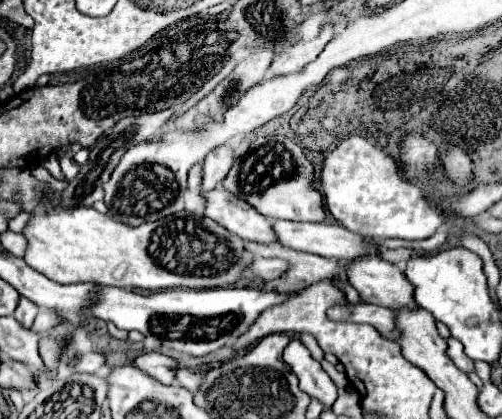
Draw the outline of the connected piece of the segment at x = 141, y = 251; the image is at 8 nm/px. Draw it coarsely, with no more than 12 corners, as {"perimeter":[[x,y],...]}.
{"perimeter":[[45,193],[25,261],[57,283],[227,287],[243,239],[179,215],[131,227]]}

